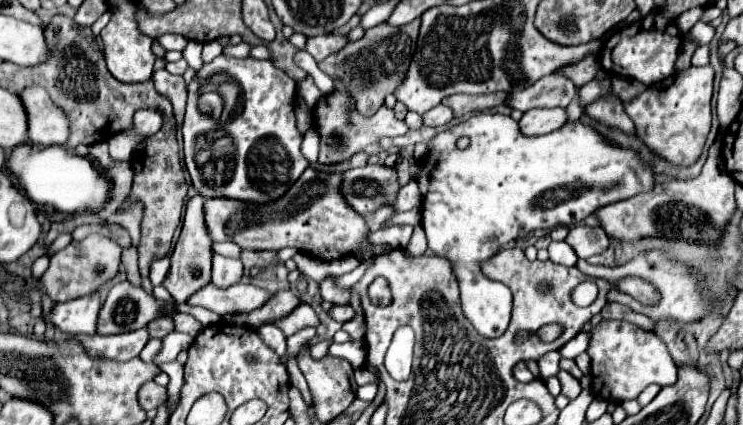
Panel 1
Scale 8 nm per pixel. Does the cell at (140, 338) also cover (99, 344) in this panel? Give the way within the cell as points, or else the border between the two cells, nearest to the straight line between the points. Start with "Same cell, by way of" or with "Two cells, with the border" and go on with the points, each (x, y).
Same cell, by way of (120, 341)

